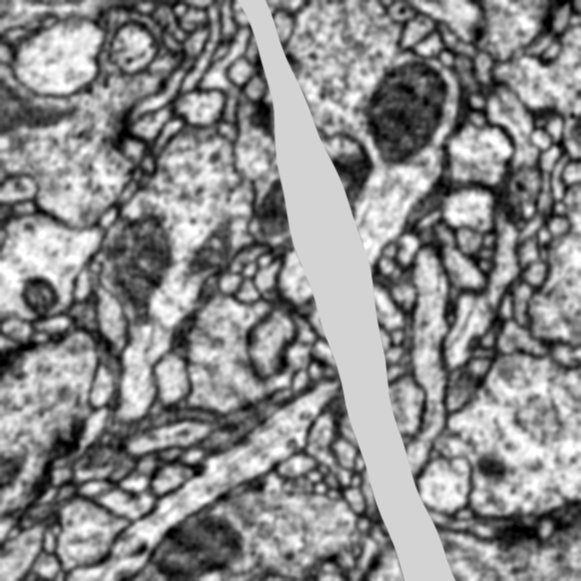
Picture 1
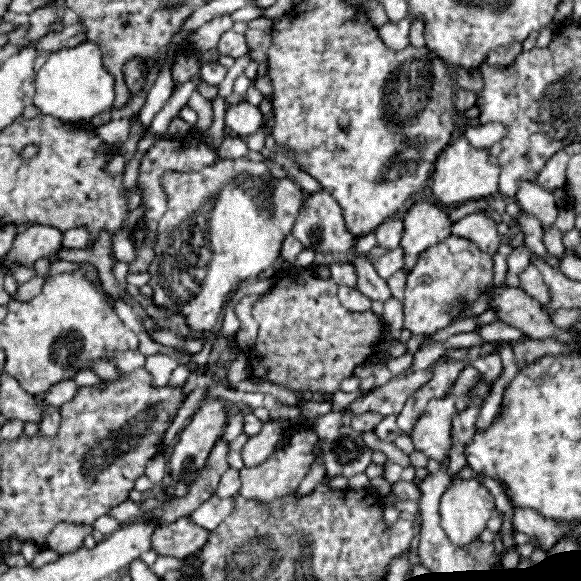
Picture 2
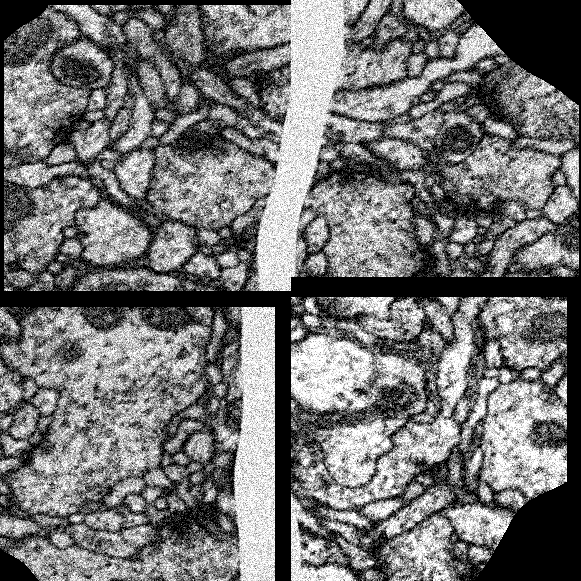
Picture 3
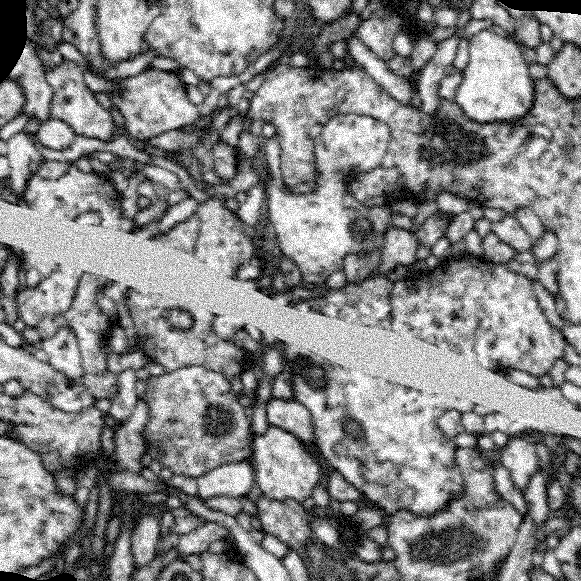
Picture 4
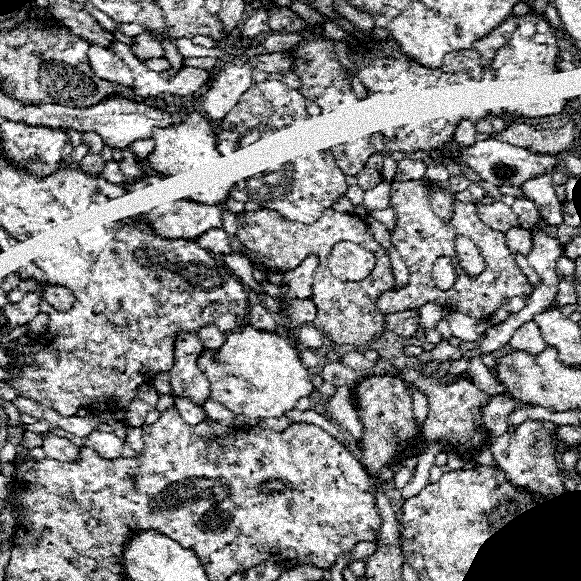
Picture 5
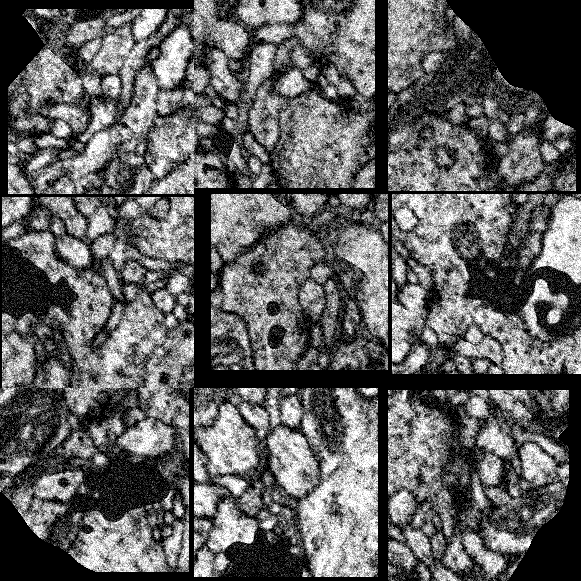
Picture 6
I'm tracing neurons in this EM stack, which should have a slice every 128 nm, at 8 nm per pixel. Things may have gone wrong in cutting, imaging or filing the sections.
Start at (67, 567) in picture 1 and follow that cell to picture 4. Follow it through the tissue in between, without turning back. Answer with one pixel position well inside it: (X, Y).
(8, 100)

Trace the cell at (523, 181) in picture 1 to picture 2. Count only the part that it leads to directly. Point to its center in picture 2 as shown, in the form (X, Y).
(530, 226)

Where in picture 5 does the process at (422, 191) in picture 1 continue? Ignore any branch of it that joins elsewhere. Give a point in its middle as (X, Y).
(132, 290)

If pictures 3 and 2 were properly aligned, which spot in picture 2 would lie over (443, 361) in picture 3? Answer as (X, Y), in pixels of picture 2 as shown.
(188, 321)

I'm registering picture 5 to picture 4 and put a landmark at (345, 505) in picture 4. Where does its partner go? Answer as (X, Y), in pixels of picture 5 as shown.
(111, 162)

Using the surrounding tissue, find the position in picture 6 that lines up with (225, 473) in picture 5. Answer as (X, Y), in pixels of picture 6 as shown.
(454, 253)

